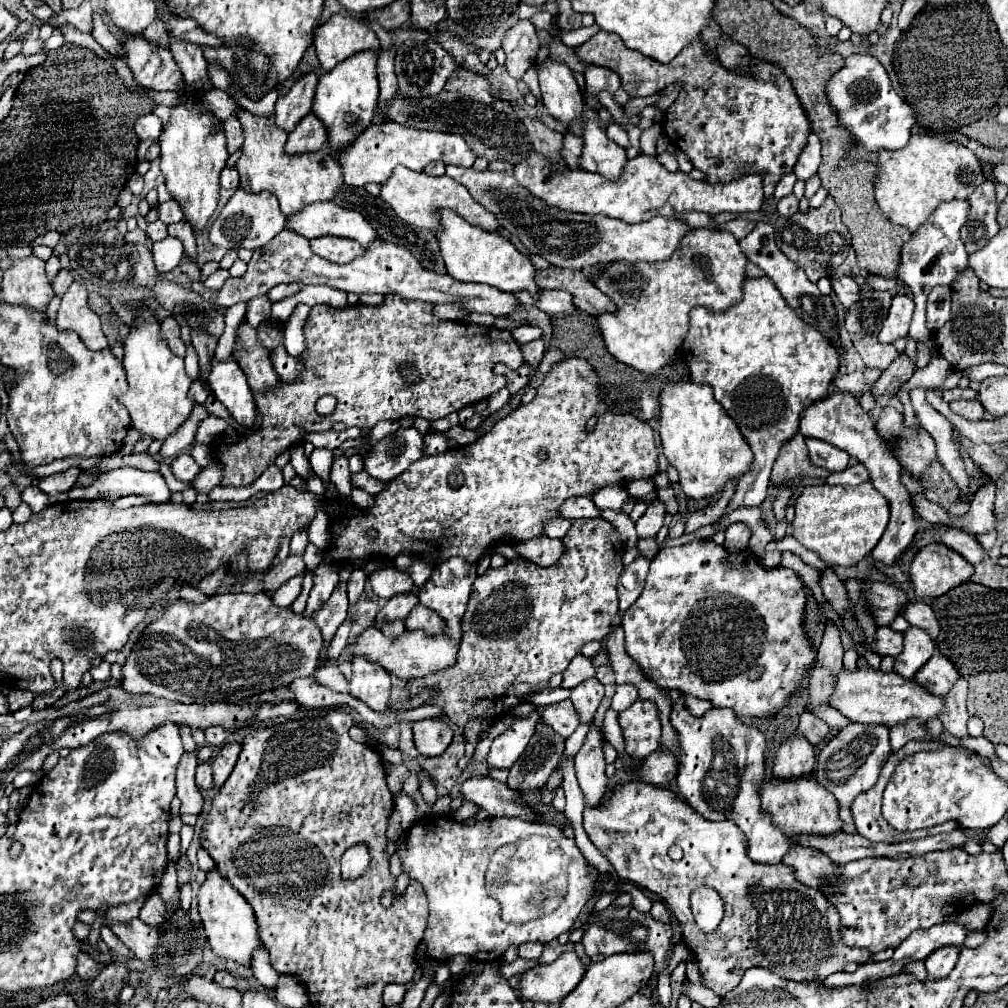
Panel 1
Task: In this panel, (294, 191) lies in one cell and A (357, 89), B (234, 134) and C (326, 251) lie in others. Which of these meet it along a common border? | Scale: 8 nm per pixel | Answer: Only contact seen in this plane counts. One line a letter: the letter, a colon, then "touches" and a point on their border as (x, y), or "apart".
A: touches (330, 151)
B: touches (241, 130)
C: apart

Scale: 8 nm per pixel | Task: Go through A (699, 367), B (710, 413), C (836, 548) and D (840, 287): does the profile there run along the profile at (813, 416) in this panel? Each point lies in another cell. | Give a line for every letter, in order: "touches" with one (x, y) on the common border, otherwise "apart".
A: touches (808, 406)
B: apart
C: touches (889, 513)
D: apart

